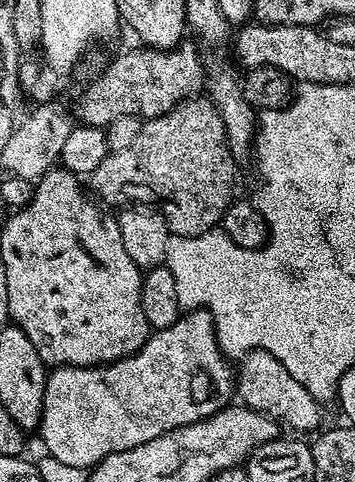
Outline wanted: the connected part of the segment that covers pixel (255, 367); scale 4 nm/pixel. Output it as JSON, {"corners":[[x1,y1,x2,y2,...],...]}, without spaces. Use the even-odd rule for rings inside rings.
{"corners":[[259,348,252,352,245,353,236,364,236,396,245,407,253,408,256,412,263,412,275,422,287,424,290,428,295,428,295,433,313,433,319,427,318,423,322,420,323,405,280,366,272,354,268,354],[315,427,315,428,314,428],[314,428,314,429,313,429]]}

